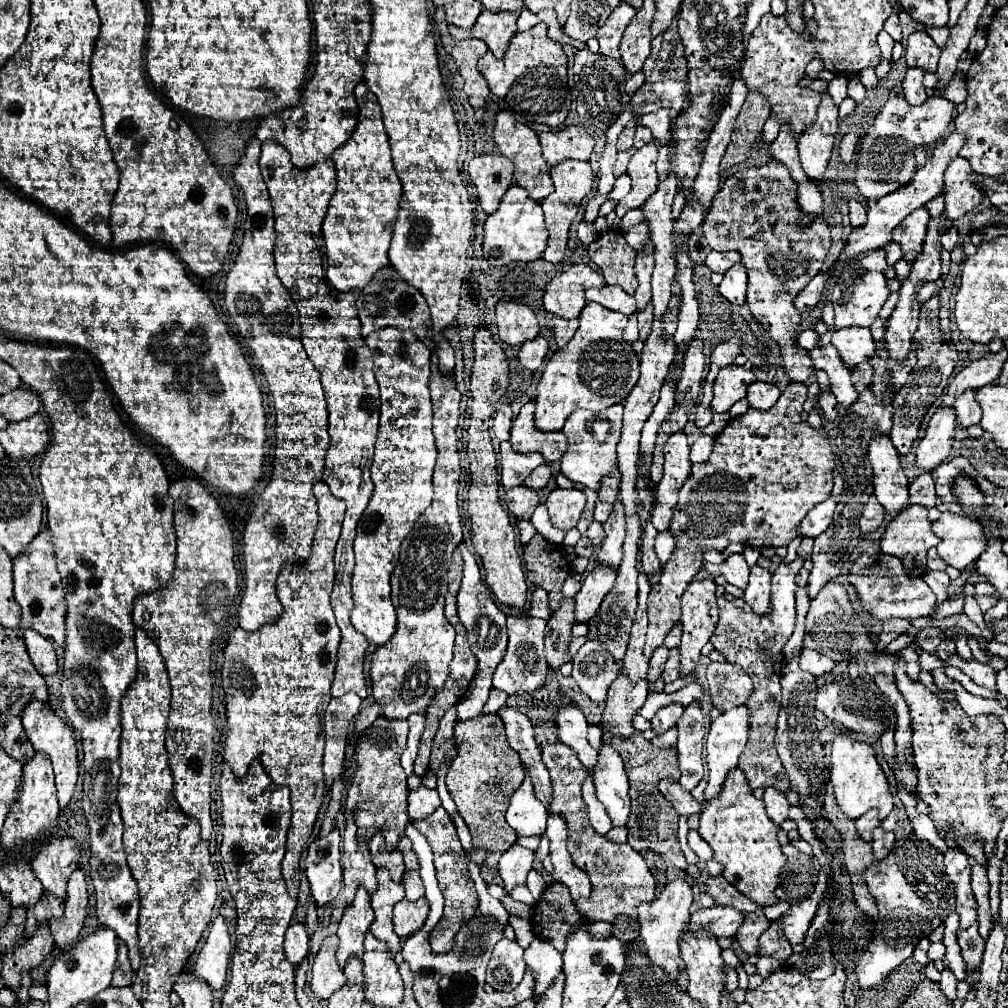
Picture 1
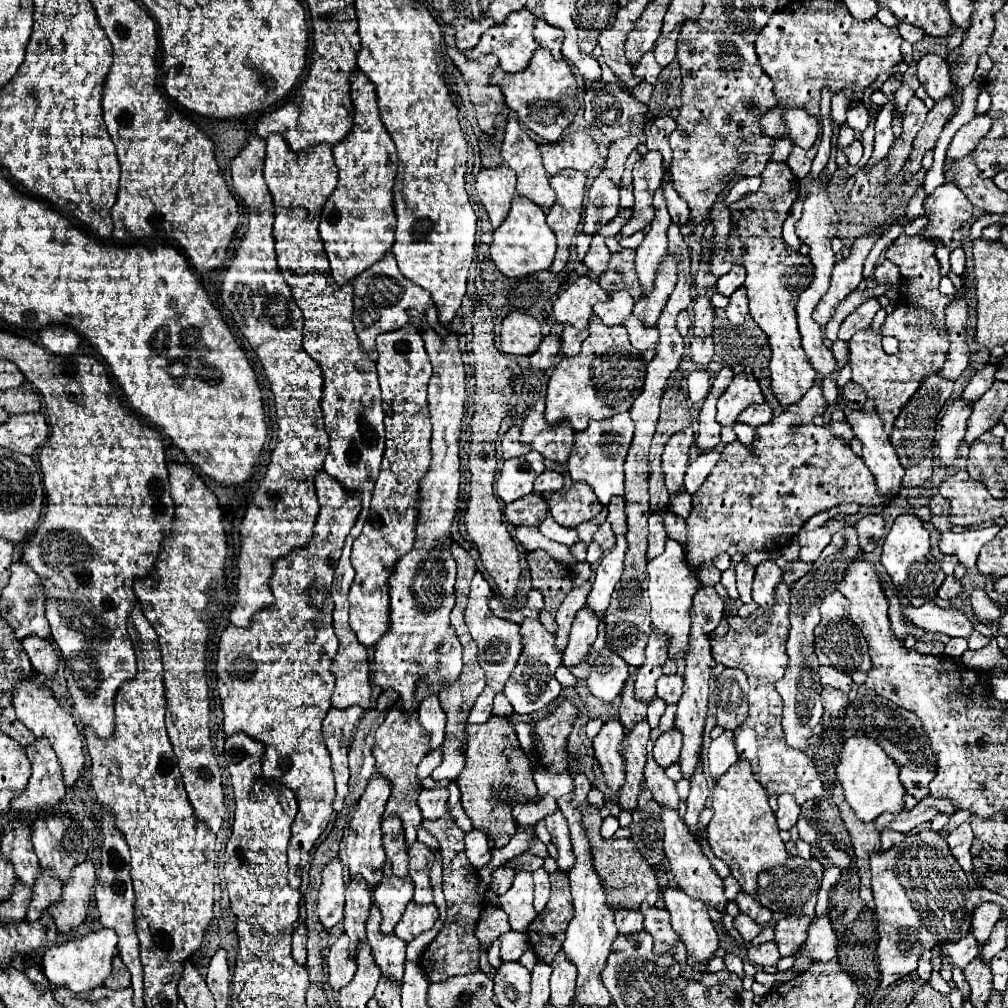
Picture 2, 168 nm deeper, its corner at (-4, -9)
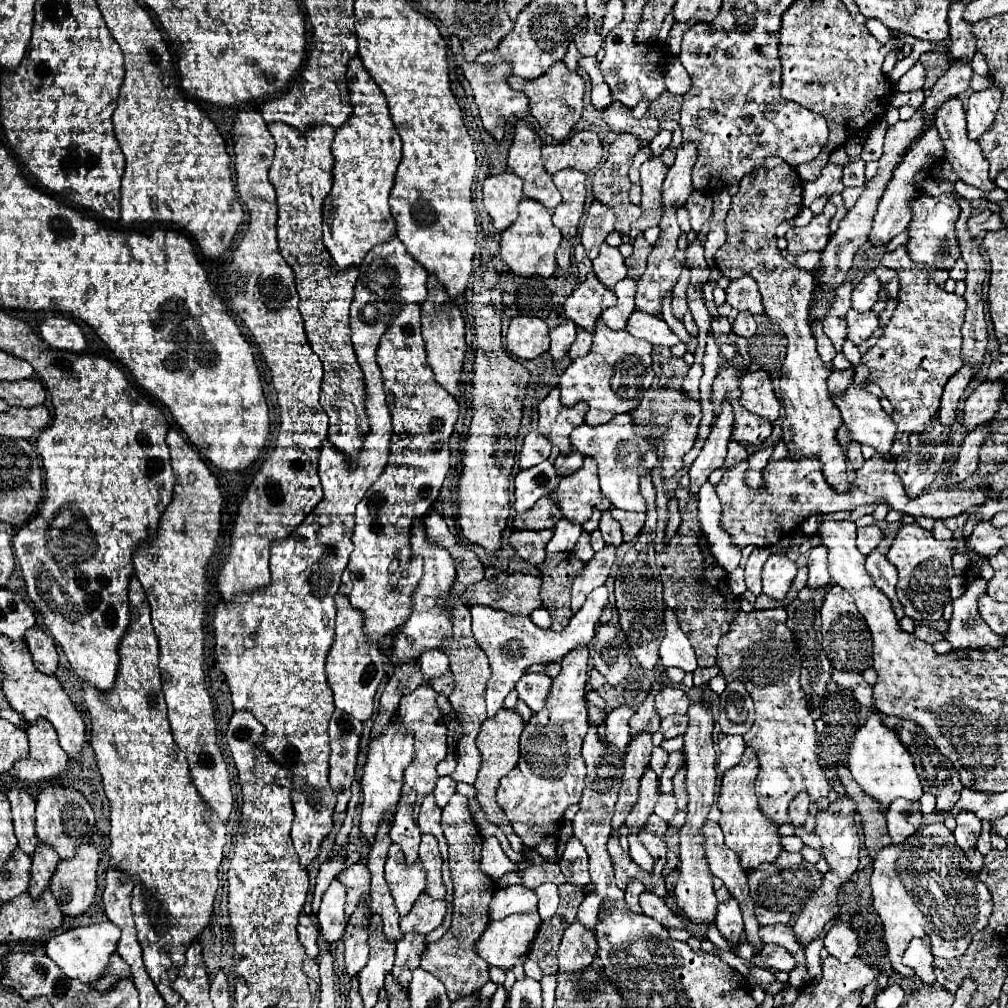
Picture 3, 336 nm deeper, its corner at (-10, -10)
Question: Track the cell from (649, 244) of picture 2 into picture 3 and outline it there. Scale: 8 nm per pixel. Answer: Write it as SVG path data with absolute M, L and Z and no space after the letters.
M680 145L676 161L670 167L662 185L662 211L682 207L692 189L692 167L696 163L696 145Z

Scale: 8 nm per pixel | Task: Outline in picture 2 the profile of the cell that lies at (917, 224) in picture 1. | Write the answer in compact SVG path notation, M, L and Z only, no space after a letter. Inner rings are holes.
M904 234L894 240L890 244L890 248L884 252L884 256L894 262L898 268L900 268L900 288L898 288L898 302L902 306L896 306L894 312L890 312L882 324L882 330L880 334L872 334L870 330L862 330L862 332L856 332L852 338L850 338L850 370L852 370L852 380L862 384L868 398L874 398L876 400L876 410L880 412L880 418L884 422L884 428L888 432L888 436L892 434L892 428L894 428L894 420L898 418L900 410L906 406L906 402L914 396L914 392L920 388L922 380L926 376L932 376L932 374L938 374L948 358L948 350L950 350L950 342L948 342L948 328L944 324L944 310L948 304L952 304L956 300L956 294L952 296L944 296L938 292L938 282L940 282L940 264L934 256L936 252L936 244L934 242L928 242L920 236L912 236L912 238L906 238ZM884 336L894 336L898 342L900 342L900 352L890 356L882 350L882 338Z

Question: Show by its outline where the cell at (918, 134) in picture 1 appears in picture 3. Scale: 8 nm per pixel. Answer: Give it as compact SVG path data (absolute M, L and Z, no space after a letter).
M918 61L912 69L908 69L908 71L896 81L896 91L908 93L908 91L922 89L922 85L924 85L924 67L922 67L922 63Z

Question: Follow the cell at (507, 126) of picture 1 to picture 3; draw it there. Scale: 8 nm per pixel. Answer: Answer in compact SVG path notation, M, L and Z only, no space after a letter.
M519 120L508 151L508 167L524 181L524 197L540 201L546 209L554 209L562 201L562 195L544 169L540 149L542 139Z

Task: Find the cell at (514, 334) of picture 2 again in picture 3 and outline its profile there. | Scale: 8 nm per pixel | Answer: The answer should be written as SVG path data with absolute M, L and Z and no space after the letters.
M514 317L508 327L506 347L512 357L536 359L550 347L548 325L538 317Z

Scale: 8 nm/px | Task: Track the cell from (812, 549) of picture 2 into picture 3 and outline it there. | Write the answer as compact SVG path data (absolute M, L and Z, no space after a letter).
M824 545L812 547L808 557L808 569L810 569L810 577L808 577L810 587L824 587L832 581L828 573L828 549Z

